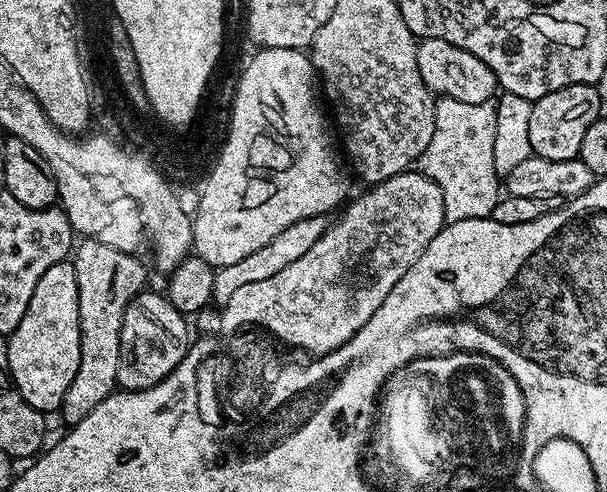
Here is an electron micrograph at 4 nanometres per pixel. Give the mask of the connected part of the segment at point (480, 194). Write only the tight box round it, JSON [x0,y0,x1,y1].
[418,96,501,222]

